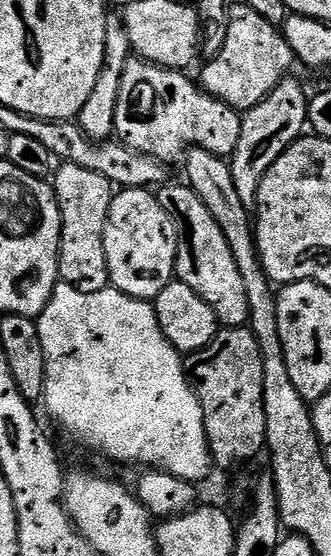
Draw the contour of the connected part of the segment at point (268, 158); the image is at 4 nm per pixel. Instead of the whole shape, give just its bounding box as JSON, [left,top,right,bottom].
[229,78,309,209]

